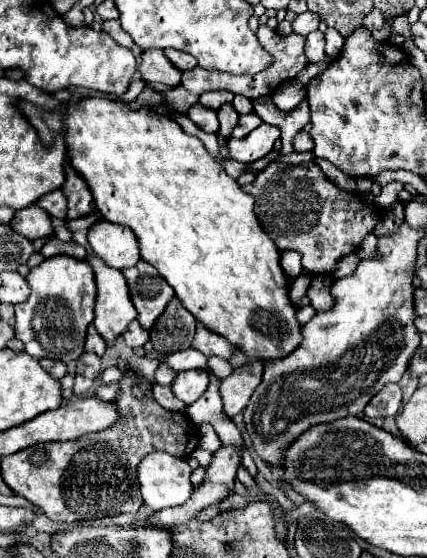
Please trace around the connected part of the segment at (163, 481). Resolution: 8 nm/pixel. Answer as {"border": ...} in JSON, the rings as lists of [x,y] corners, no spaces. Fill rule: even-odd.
{"border":[[[153,452],[141,460],[139,484],[143,502],[159,512],[169,506],[179,506],[191,496],[191,468],[185,458],[173,458],[167,452]]]}

